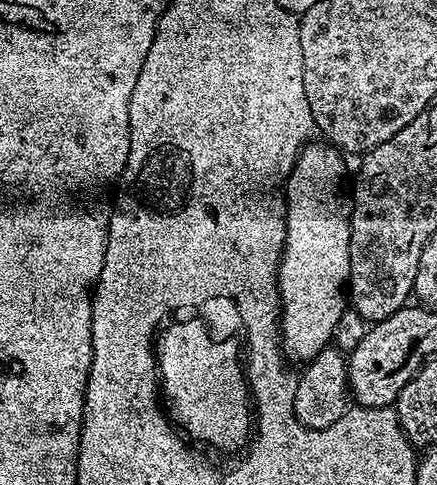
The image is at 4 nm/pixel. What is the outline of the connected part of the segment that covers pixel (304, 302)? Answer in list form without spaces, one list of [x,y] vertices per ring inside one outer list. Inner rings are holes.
[[[313,140],[301,147],[293,170],[289,173],[287,181],[283,186],[283,202],[289,207],[283,210],[283,245],[279,251],[279,261],[277,264],[277,290],[281,293],[281,320],[279,323],[279,345],[284,357],[290,363],[298,362],[304,364],[310,362],[326,346],[333,341],[335,324],[339,324],[339,316],[347,308],[347,283],[349,280],[349,241],[351,240],[351,228],[349,227],[349,215],[351,213],[350,203],[347,201],[347,182],[345,186],[345,162],[342,151],[336,146],[326,144],[321,140]]]

